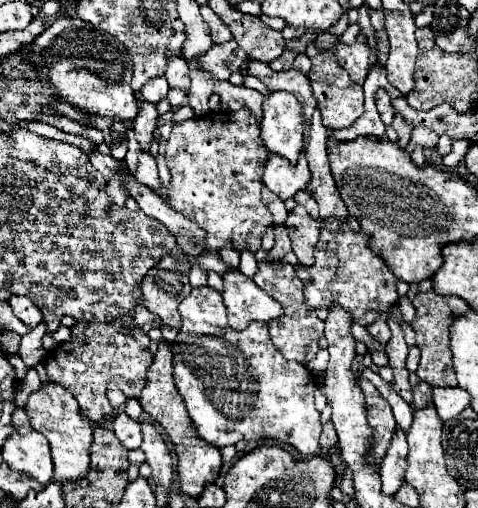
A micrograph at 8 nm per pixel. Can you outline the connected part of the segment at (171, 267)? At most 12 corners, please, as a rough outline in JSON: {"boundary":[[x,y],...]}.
{"boundary":[[165,256],[141,282],[145,306],[181,326],[191,292],[183,258]]}

